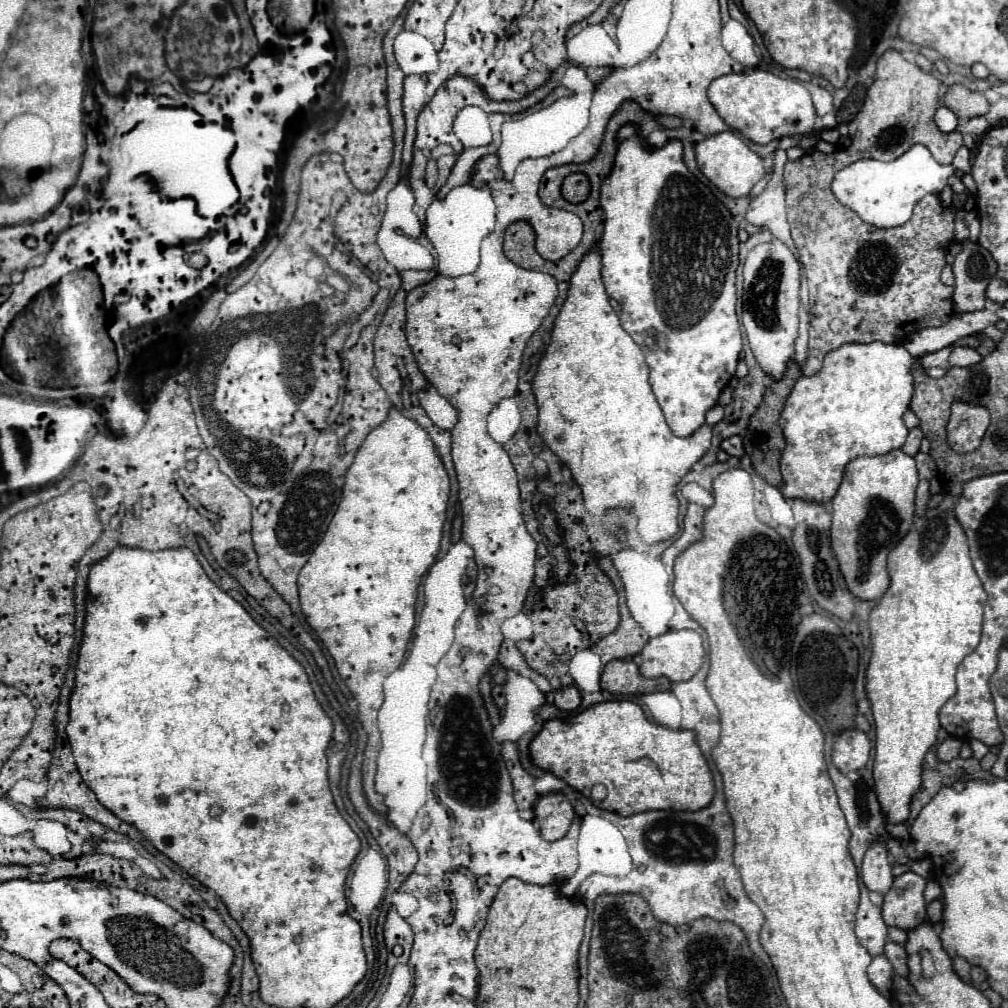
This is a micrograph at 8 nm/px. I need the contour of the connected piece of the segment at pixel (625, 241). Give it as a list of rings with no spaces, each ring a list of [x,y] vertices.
[[[624,125],[618,133],[618,153],[614,161],[612,173],[602,183],[602,195],[600,205],[604,211],[604,231],[596,244],[596,249],[602,257],[602,281],[606,287],[606,293],[620,305],[620,323],[628,331],[628,335],[634,339],[634,343],[644,351],[646,363],[650,367],[650,383],[652,391],[664,411],[666,423],[678,437],[692,435],[698,427],[706,423],[706,411],[712,409],[718,403],[720,391],[728,385],[728,381],[736,373],[738,355],[742,351],[742,335],[740,335],[740,323],[736,317],[736,267],[738,267],[738,223],[730,215],[730,211],[712,195],[712,191],[692,177],[688,167],[682,161],[682,143],[680,141],[668,141],[662,149],[650,149],[642,143],[638,137],[638,131],[634,125]]]

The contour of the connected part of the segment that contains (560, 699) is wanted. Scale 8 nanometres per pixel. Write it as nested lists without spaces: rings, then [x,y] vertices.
[[[568,685],[568,687],[562,687],[558,691],[554,691],[554,705],[562,711],[574,711],[578,709],[582,697],[580,697],[580,691],[578,687],[574,685]]]

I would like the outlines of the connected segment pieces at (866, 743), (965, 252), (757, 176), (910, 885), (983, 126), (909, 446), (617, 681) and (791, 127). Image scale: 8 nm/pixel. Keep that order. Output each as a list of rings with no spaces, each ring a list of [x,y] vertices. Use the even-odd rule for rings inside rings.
[[[848,729],[834,741],[832,761],[840,773],[858,771],[868,763],[870,757],[870,739],[864,731]]]
[[[964,241],[964,249],[956,255],[954,263],[954,311],[968,313],[980,311],[986,301],[986,285],[996,275],[996,261],[980,245]]]
[[[724,131],[700,141],[696,145],[696,161],[700,171],[710,179],[710,183],[728,197],[746,197],[752,187],[766,175],[764,161],[754,151],[750,151],[748,145],[734,131]]]
[[[914,871],[896,877],[890,891],[884,895],[882,903],[884,923],[900,927],[904,931],[920,925],[926,919],[924,887],[926,879],[916,875]]]
[[[974,117],[974,119],[958,125],[960,133],[974,133],[976,137],[982,137],[988,129],[990,129],[990,123],[984,117]]]
[[[920,427],[910,429],[910,435],[908,435],[902,451],[904,451],[906,455],[912,455],[912,457],[914,457],[914,455],[920,451],[920,441],[922,441],[922,431],[920,431]]]
[[[618,659],[606,663],[602,671],[602,689],[610,693],[624,695],[642,695],[670,689],[670,681],[662,679],[646,679],[642,677],[638,665],[632,659]]]
[[[764,69],[718,77],[710,83],[708,97],[724,123],[756,145],[768,145],[770,141],[782,139],[786,135],[804,135],[814,131],[816,111],[808,89],[798,81],[782,79]],[[758,107],[766,109],[758,111]]]

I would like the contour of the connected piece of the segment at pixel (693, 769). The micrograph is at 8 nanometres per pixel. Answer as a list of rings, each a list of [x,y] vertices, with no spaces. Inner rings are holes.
[[[632,701],[596,703],[572,719],[550,719],[534,737],[530,751],[538,767],[552,771],[586,797],[590,797],[594,785],[604,785],[608,789],[608,797],[600,803],[600,809],[614,811],[622,817],[654,809],[698,811],[710,805],[716,791],[710,767],[696,743],[696,733],[690,729],[666,729],[664,725],[652,723],[646,719],[640,705]]]

